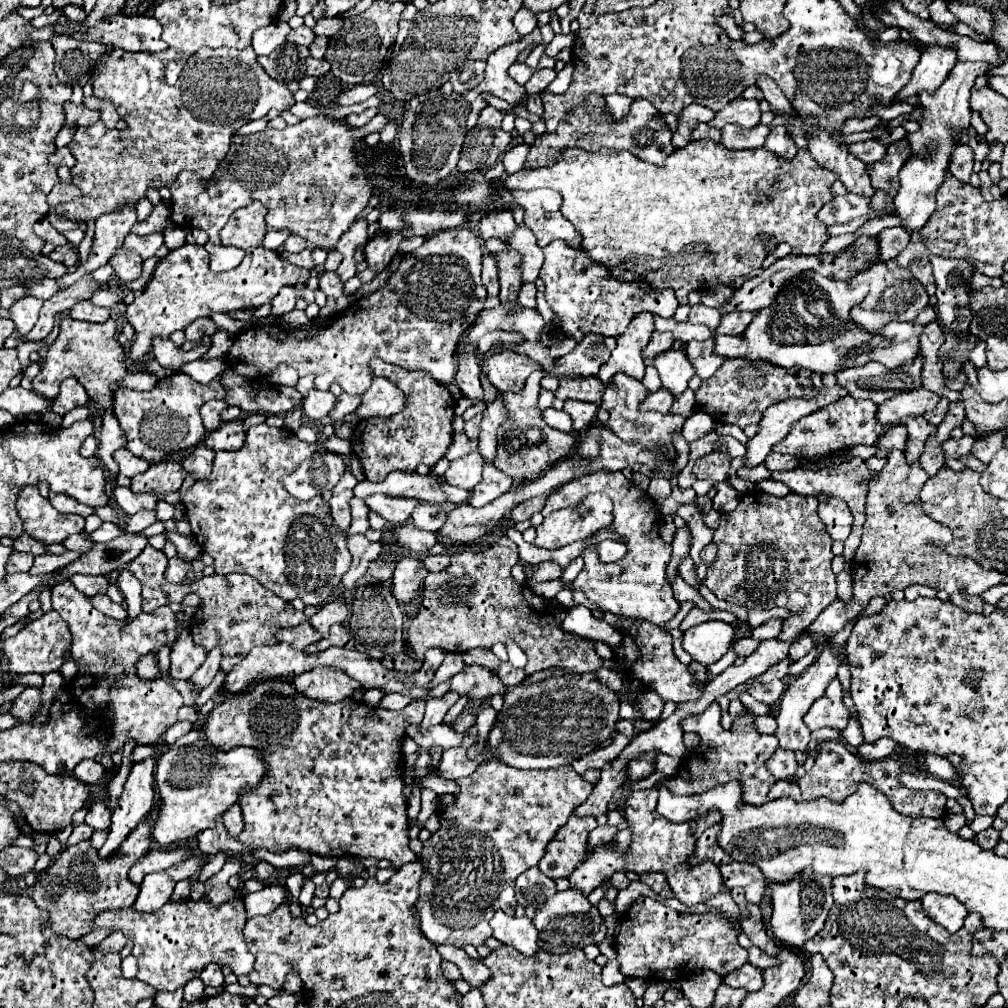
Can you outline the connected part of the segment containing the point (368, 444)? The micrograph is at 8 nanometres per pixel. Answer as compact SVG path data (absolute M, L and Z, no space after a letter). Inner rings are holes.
M372 358L370 366L374 370L374 376L386 376L390 380L408 380L404 386L408 406L406 410L390 418L368 418L358 422L352 436L352 452L360 458L366 478L370 482L384 482L384 478L394 470L414 472L418 464L434 466L446 454L446 448L452 442L454 398L440 382L428 376L428 372L408 372L378 358Z

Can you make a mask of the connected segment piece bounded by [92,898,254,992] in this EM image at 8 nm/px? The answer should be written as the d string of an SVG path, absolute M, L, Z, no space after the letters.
M200 898L198 902L194 902L194 900L168 902L160 910L156 910L154 914L142 914L142 912L132 910L132 908L108 910L108 912L100 912L96 916L96 920L92 920L92 924L94 924L94 930L104 928L104 930L112 930L112 932L122 932L134 944L132 956L138 960L136 978L154 986L156 990L174 992L180 986L184 986L188 980L200 976L202 968L210 962L216 962L218 966L228 964L236 976L252 972L254 956L248 950L246 940L244 940L244 932L242 932L244 930L244 918L246 918L246 912L244 912L242 900L228 900L228 902L220 904L218 908L214 908L214 906L208 906L206 898Z

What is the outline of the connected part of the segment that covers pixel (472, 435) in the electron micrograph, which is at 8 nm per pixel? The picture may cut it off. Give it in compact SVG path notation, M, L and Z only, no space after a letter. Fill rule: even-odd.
M476 414L472 420L466 422L464 432L466 432L466 436L468 436L470 440L476 440L476 438L478 438L478 434L480 434L480 420L482 420L482 414Z

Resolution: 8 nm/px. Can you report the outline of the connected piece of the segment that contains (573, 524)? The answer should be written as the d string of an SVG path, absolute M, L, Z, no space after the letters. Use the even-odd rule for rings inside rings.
M588 494L578 508L556 510L536 528L534 544L540 548L562 548L584 540L612 522L612 500L606 494Z

